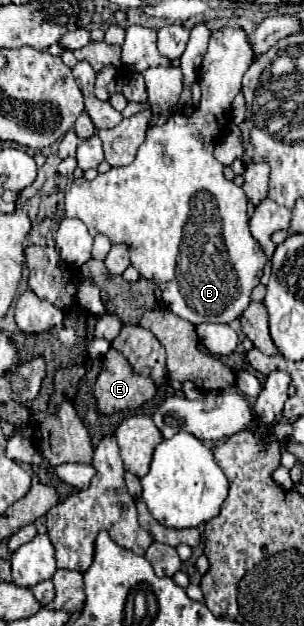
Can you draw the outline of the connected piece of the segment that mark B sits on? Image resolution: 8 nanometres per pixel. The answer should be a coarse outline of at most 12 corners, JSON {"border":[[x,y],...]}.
{"border":[[212,32],[202,100],[66,216],[128,244],[192,324],[234,320],[268,262],[212,156],[252,64]]}

